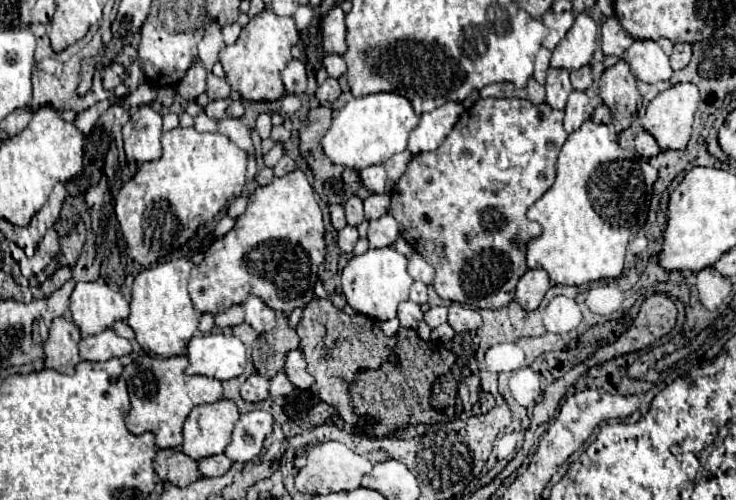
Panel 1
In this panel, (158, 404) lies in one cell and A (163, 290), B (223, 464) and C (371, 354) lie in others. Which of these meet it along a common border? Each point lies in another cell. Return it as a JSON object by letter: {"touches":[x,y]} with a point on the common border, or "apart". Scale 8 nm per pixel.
{"A":{"touches":[170,356]},"B":"apart","C":"apart"}

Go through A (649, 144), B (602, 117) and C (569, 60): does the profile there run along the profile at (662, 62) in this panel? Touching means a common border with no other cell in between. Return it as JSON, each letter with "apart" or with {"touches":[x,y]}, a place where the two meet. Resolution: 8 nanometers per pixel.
{"A":"apart","B":"apart","C":"apart"}

